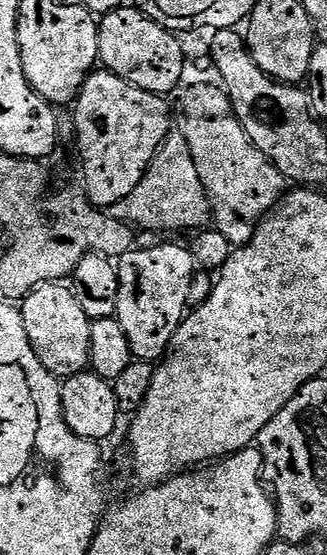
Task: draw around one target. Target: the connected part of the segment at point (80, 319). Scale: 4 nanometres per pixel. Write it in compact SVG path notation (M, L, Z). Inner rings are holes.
M64 283L39 285L22 302L24 322L32 346L35 347L36 354L45 367L60 379L85 372L92 360L93 318L88 317L83 310L80 297L66 286Z

